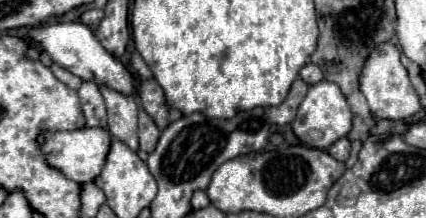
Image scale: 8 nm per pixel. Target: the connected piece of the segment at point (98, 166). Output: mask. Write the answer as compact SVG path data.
M83 127L83 129L77 129L77 131L55 131L55 133L41 133L37 137L39 141L39 147L49 163L49 167L61 171L67 179L73 179L77 183L89 183L95 179L95 175L99 175L99 171L103 169L103 159L107 157L107 151L109 151L109 133L107 129L89 129L89 127Z

